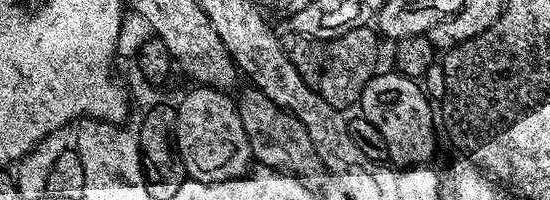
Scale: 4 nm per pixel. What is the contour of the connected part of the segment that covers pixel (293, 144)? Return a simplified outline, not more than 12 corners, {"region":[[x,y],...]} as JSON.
{"region":[[254,86],[237,96],[262,167],[300,178],[317,169],[309,130]]}

